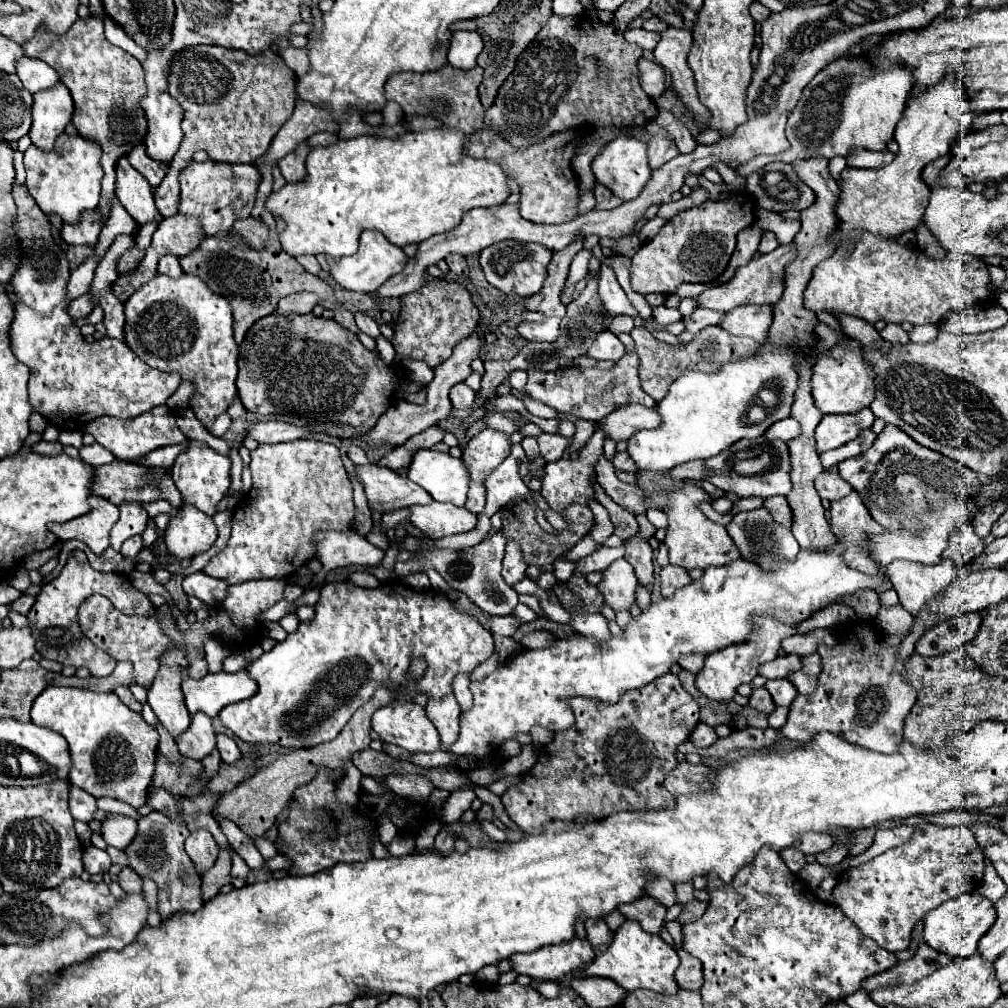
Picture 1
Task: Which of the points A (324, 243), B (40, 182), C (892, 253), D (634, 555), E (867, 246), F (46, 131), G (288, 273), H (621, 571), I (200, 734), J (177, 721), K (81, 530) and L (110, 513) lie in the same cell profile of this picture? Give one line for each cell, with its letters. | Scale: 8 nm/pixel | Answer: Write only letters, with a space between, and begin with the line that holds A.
A
B
C E
D
F
G
H
I
J
K L

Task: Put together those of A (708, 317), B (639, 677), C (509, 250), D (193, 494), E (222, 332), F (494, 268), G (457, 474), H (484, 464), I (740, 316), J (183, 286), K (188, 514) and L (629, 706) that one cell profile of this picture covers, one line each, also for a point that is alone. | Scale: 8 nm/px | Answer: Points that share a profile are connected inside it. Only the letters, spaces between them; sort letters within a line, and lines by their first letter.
A
B
C F
D
E J
G
H
I
K
L

